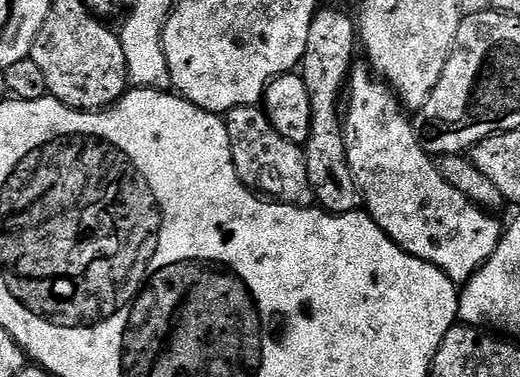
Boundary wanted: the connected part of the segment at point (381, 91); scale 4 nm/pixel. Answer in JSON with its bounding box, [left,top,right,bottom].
[342,65,502,284]

